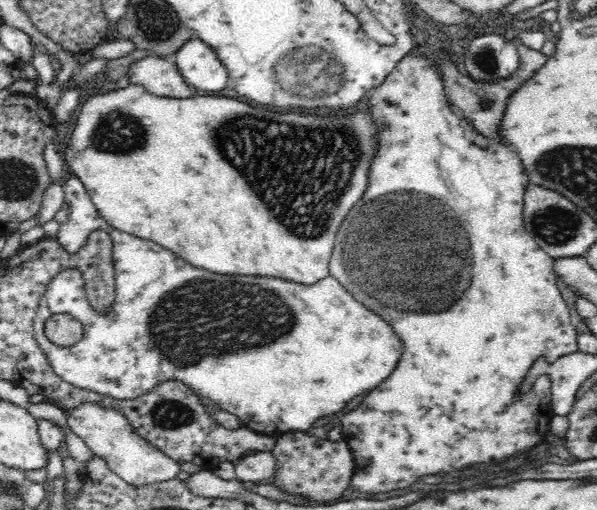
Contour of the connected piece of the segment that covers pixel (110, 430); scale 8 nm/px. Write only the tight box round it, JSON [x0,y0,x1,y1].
[64,403,180,487]

